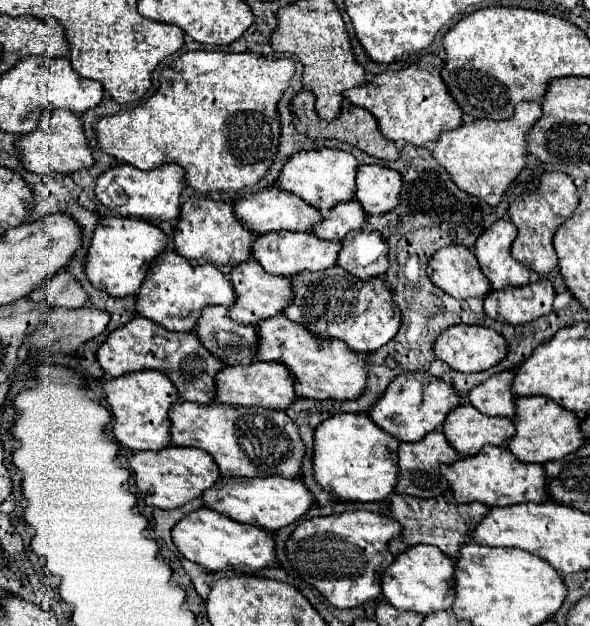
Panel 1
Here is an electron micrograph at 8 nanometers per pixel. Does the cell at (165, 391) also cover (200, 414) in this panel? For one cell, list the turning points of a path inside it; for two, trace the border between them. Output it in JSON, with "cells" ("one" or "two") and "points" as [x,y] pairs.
{"cells":"two","points":[[172,444],[171,420],[169,419],[169,411],[178,402],[180,402],[180,400]]}

